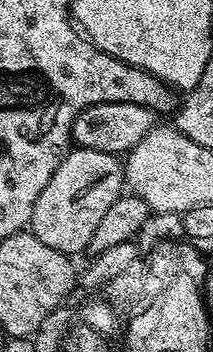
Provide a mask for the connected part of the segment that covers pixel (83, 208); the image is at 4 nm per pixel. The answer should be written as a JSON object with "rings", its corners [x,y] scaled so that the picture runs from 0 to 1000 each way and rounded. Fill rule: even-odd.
{"rings":[[[394,418],[319,426],[230,526],[192,537],[174,582],[155,582],[136,656],[197,693],[315,727],[352,730],[366,713],[404,716],[423,705],[437,659],[455,639],[474,639],[474,616],[493,616],[512,582],[559,565],[582,531],[587,474],[563,443]]]}

